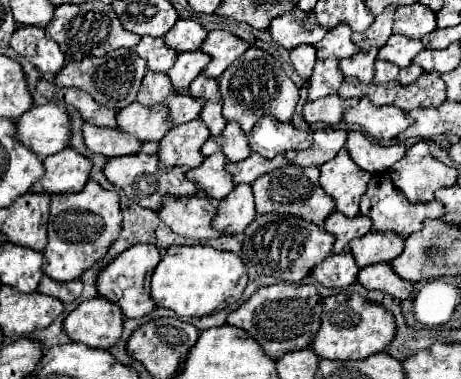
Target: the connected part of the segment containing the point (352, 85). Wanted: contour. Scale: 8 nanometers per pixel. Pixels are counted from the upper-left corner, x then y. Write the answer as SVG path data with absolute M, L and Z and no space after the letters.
M425 72L417 78L417 82L399 86L399 84L361 84L359 80L345 78L345 82L339 88L341 98L369 98L373 106L397 106L403 112L409 112L413 108L439 108L445 102L445 82L437 72Z

